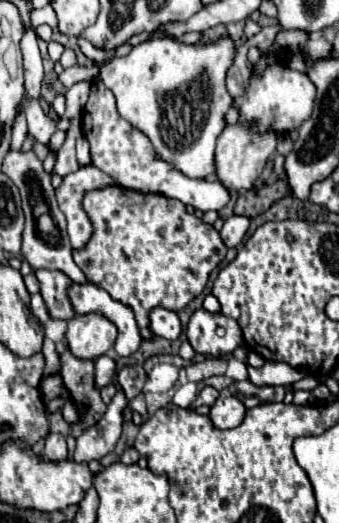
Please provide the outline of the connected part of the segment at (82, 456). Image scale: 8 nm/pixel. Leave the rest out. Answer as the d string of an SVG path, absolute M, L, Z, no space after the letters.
M122 390L116 392L112 402L108 404L106 414L102 420L86 430L80 438L76 438L76 450L74 450L74 462L90 462L90 460L100 460L108 452L114 450L120 432L122 432L122 422L124 422L124 408L128 406L128 398Z

